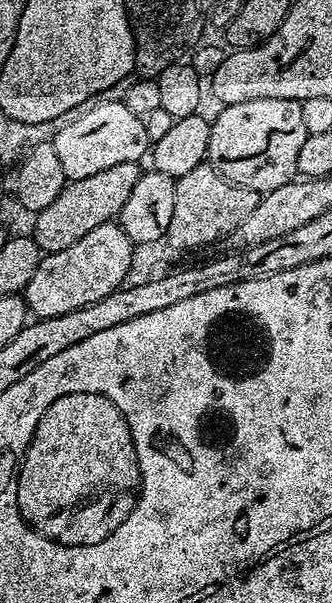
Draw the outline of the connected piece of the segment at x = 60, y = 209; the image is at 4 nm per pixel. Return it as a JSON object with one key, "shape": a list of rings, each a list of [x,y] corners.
{"shape":[[[140,162],[117,163],[117,167],[108,167],[106,171],[97,171],[97,175],[88,175],[85,179],[68,181],[63,186],[61,195],[49,203],[39,213],[34,214],[35,230],[33,236],[37,247],[44,254],[65,251],[65,247],[73,247],[77,239],[85,239],[93,227],[101,227],[105,223],[115,221],[121,207],[125,207],[125,199],[129,199],[134,184],[141,172]]]}

